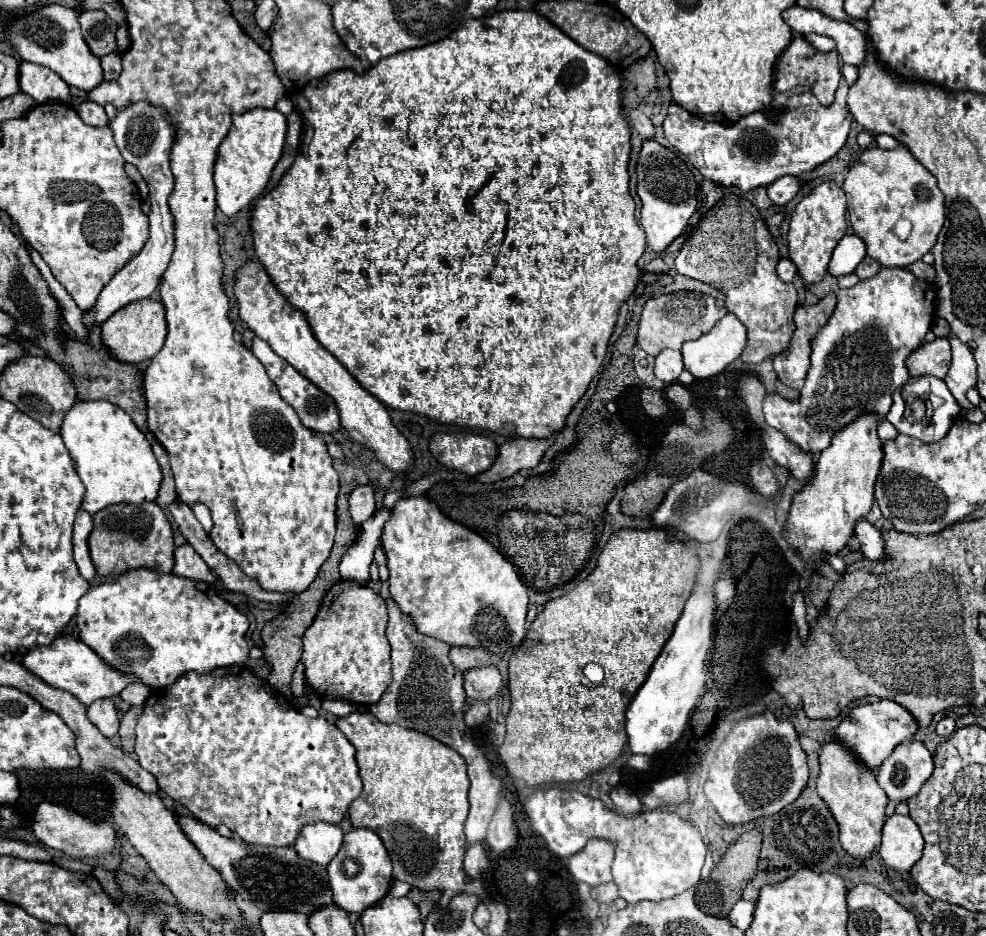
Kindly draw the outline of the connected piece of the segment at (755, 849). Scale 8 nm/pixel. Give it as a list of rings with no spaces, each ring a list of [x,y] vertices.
[[[754,827],[746,833],[742,833],[734,843],[730,843],[728,851],[724,857],[714,865],[708,881],[704,881],[698,891],[696,891],[696,905],[700,911],[710,913],[714,917],[726,917],[734,903],[742,897],[742,889],[746,883],[756,875],[756,865],[758,865],[758,855],[760,855],[760,827]]]

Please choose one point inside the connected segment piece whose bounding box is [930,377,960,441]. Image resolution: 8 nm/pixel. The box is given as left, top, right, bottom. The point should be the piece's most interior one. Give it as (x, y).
(943, 416)

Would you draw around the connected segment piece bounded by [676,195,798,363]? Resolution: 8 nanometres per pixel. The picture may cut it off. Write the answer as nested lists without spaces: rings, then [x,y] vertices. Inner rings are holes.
[[[726,195],[718,205],[706,211],[698,221],[698,225],[692,229],[690,237],[684,241],[676,257],[676,271],[680,275],[688,275],[692,279],[698,279],[698,281],[710,283],[712,287],[722,289],[726,295],[726,309],[734,313],[748,327],[748,345],[740,355],[744,363],[762,363],[766,357],[774,357],[784,347],[788,347],[790,337],[794,333],[792,315],[798,305],[796,287],[792,283],[784,283],[778,279],[776,275],[778,261],[780,261],[778,245],[772,239],[758,209],[748,199],[744,199],[744,209],[742,209],[742,197],[738,195]]]

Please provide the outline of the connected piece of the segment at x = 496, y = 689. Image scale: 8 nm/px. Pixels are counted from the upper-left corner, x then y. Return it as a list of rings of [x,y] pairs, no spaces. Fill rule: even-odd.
[[[494,665],[470,669],[464,673],[464,689],[472,701],[486,701],[500,693],[502,675]]]

